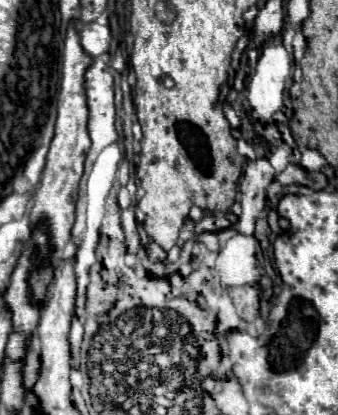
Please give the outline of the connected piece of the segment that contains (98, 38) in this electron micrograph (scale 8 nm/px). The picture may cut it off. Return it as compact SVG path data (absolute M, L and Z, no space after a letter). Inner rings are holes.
M98 22L82 24L80 44L82 44L84 52L88 56L92 56L92 58L108 52L108 46L110 46L110 30L108 30L108 26L102 26Z

